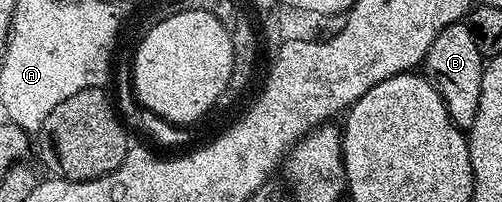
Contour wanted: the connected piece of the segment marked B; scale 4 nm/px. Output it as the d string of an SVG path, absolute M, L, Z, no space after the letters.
M456 23L445 27L445 31L441 31L437 39L433 39L433 47L429 47L421 66L427 81L437 87L453 123L464 131L470 130L477 115L484 64L485 58L481 51L477 51L477 39L473 39L470 24Z

